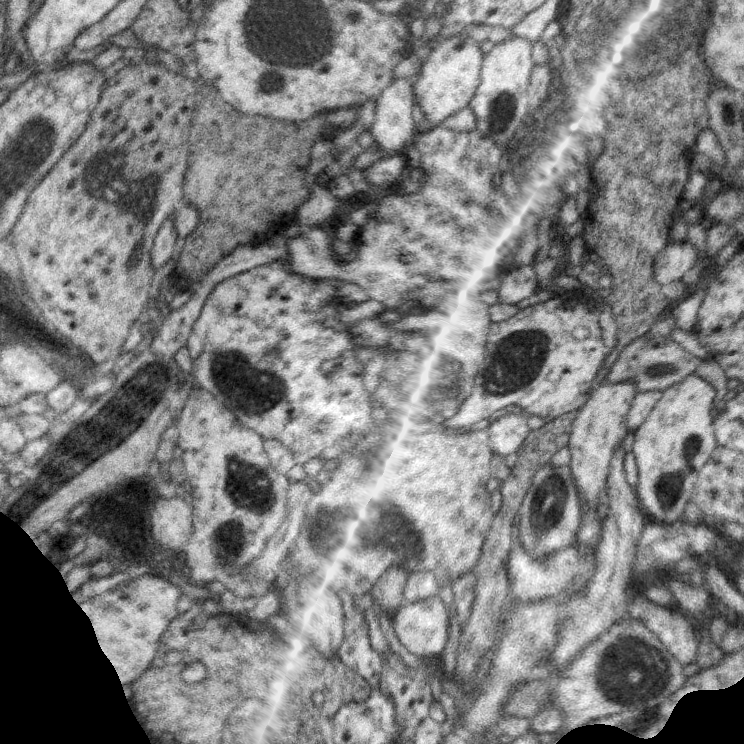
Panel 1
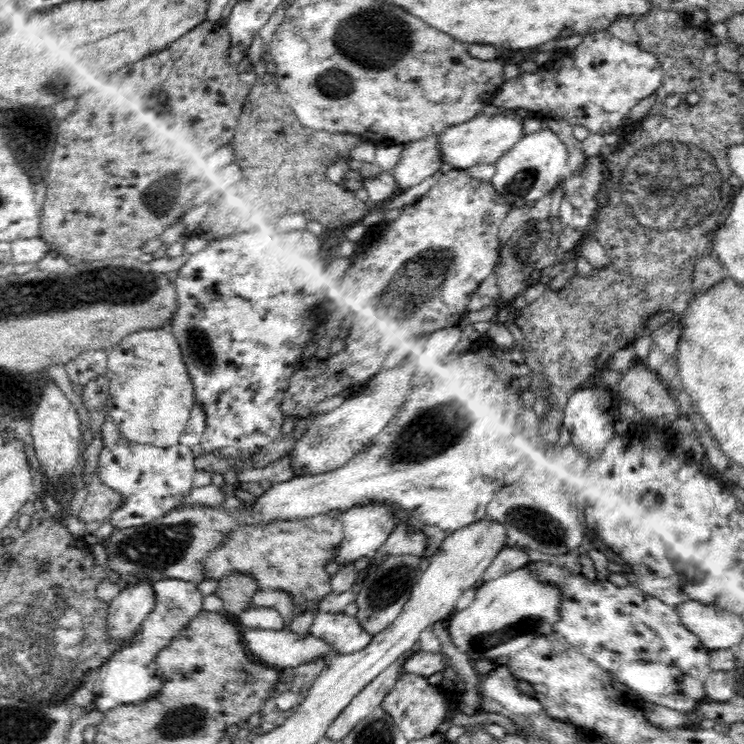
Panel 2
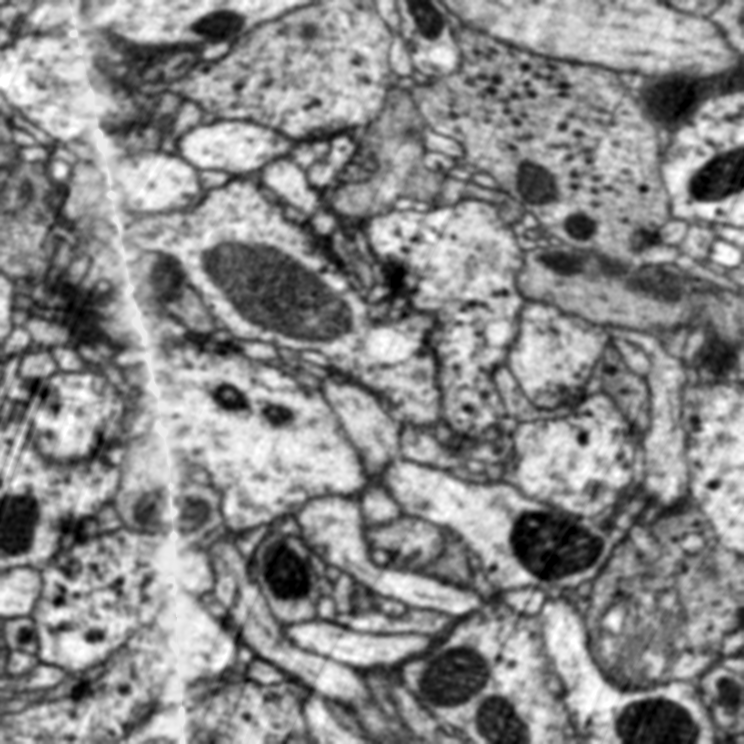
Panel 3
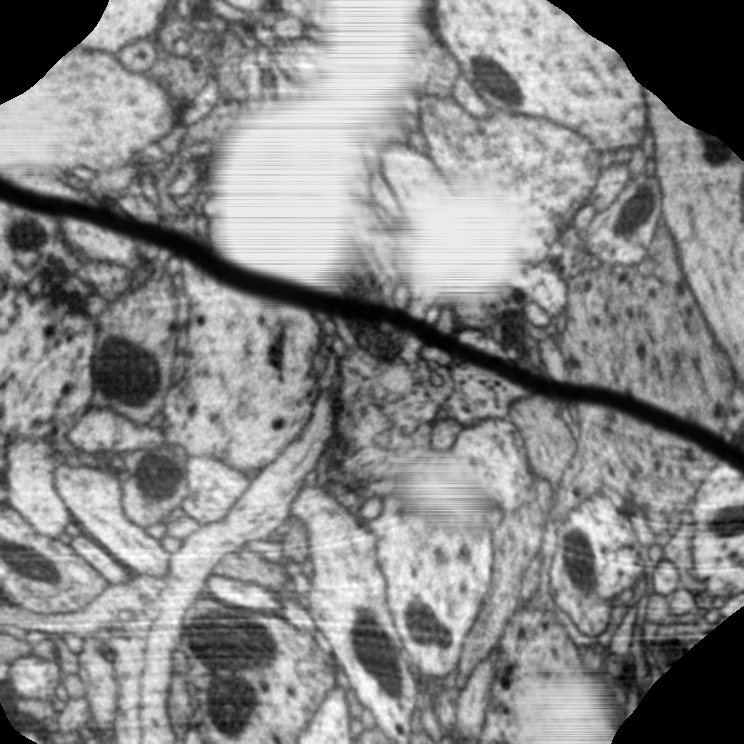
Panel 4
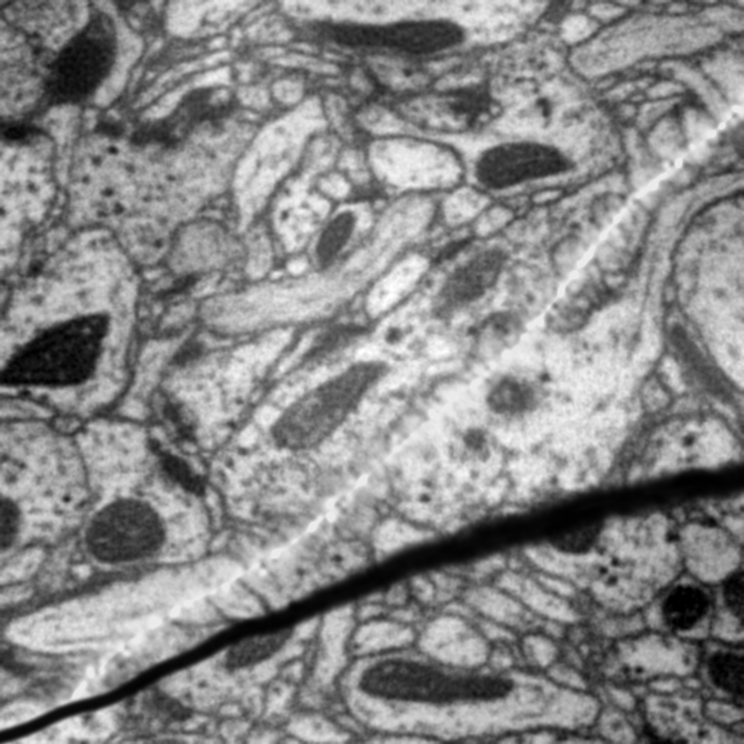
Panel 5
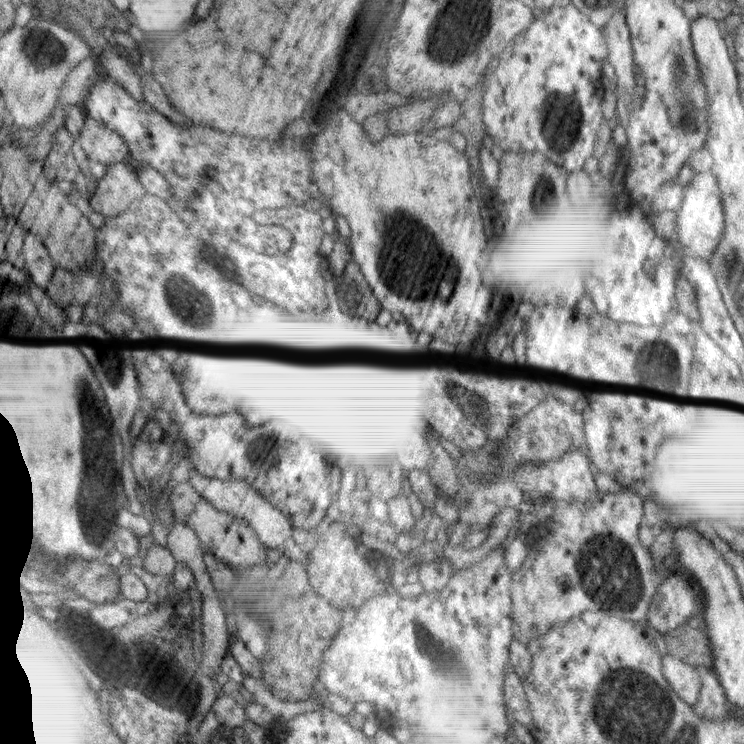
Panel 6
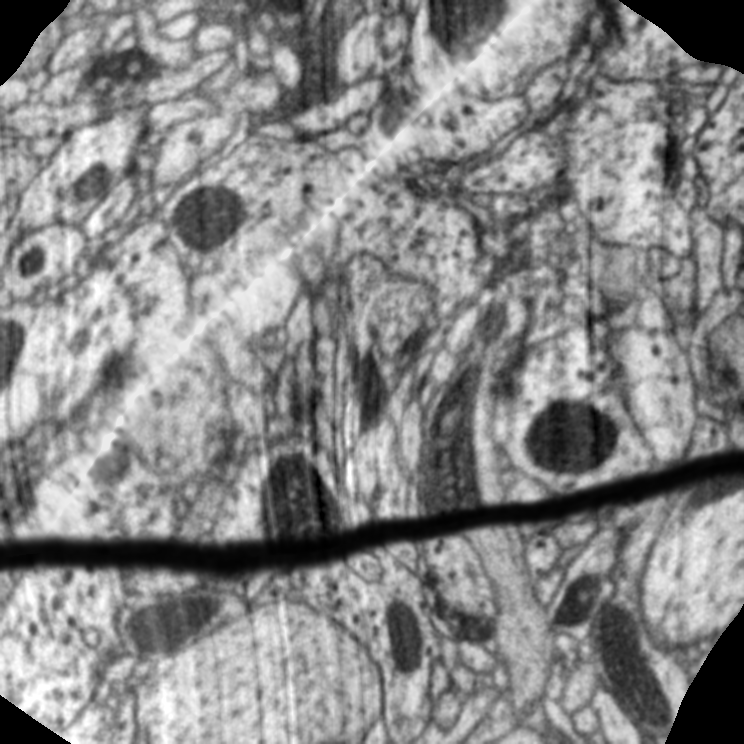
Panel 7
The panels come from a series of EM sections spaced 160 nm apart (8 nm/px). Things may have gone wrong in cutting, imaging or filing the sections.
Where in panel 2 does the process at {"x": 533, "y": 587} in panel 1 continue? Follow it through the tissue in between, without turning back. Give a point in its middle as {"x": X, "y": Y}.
{"x": 345, "y": 633}

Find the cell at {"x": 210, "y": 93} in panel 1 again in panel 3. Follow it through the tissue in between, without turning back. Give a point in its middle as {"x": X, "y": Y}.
{"x": 401, "y": 174}

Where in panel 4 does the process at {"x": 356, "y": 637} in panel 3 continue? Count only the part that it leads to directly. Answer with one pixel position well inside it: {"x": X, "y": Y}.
{"x": 91, "y": 495}

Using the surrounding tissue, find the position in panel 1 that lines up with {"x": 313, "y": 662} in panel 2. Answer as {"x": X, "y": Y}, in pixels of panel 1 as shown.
{"x": 487, "y": 616}

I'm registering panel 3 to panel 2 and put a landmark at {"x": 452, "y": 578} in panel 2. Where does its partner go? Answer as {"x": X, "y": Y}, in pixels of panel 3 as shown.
{"x": 231, "y": 583}

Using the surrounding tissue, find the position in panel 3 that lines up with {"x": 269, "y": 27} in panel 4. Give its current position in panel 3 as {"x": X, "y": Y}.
{"x": 47, "y": 147}

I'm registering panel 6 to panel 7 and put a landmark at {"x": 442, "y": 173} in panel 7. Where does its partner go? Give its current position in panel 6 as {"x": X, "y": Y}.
{"x": 533, "y": 529}

